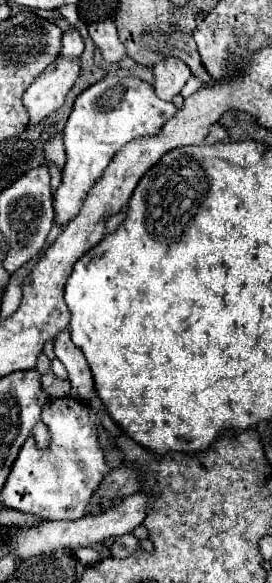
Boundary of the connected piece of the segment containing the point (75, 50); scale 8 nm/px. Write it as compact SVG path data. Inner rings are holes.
M71 26L65 34L63 34L63 46L61 46L61 56L69 56L75 58L83 52L83 40L81 34L75 26Z

